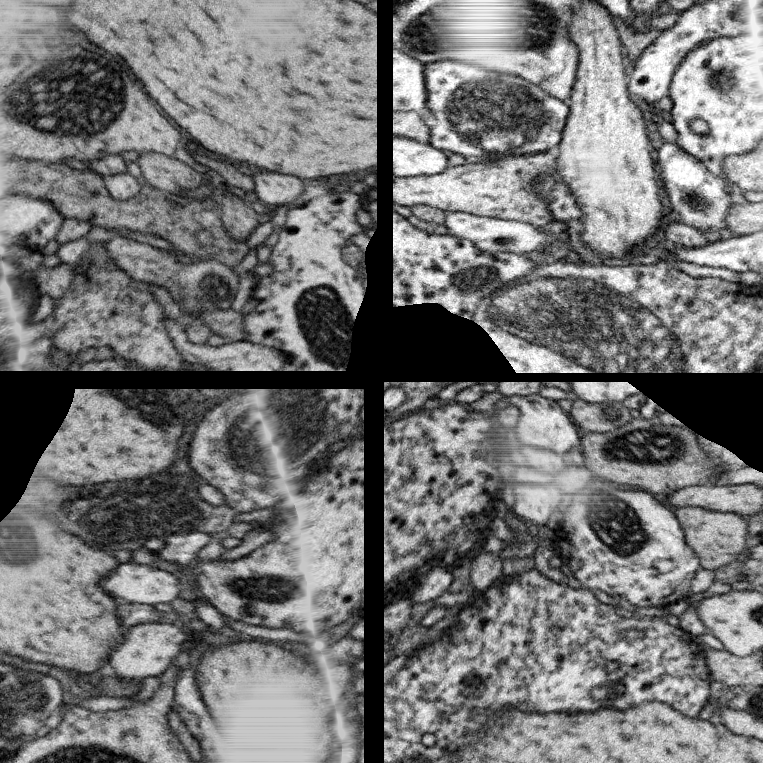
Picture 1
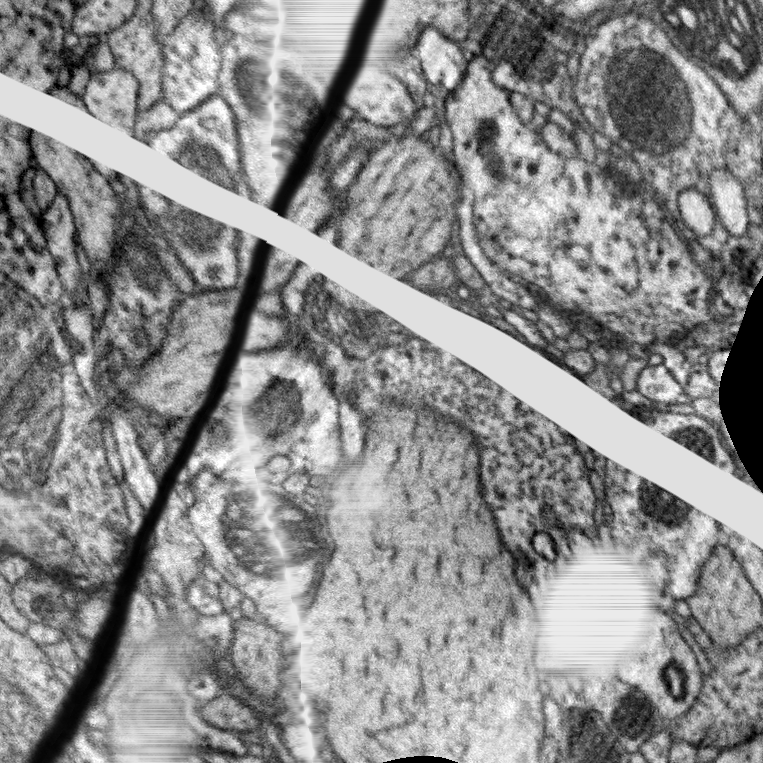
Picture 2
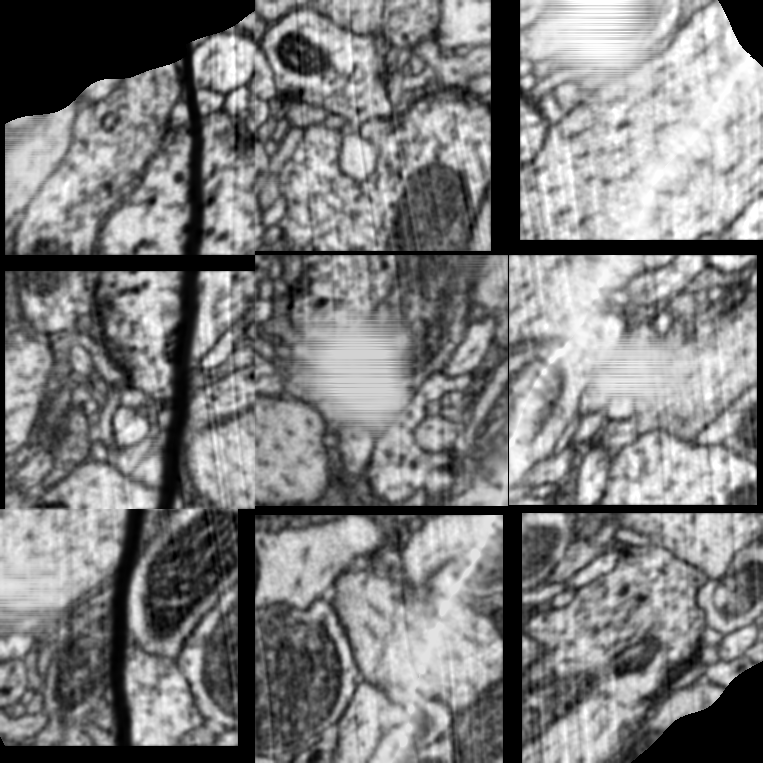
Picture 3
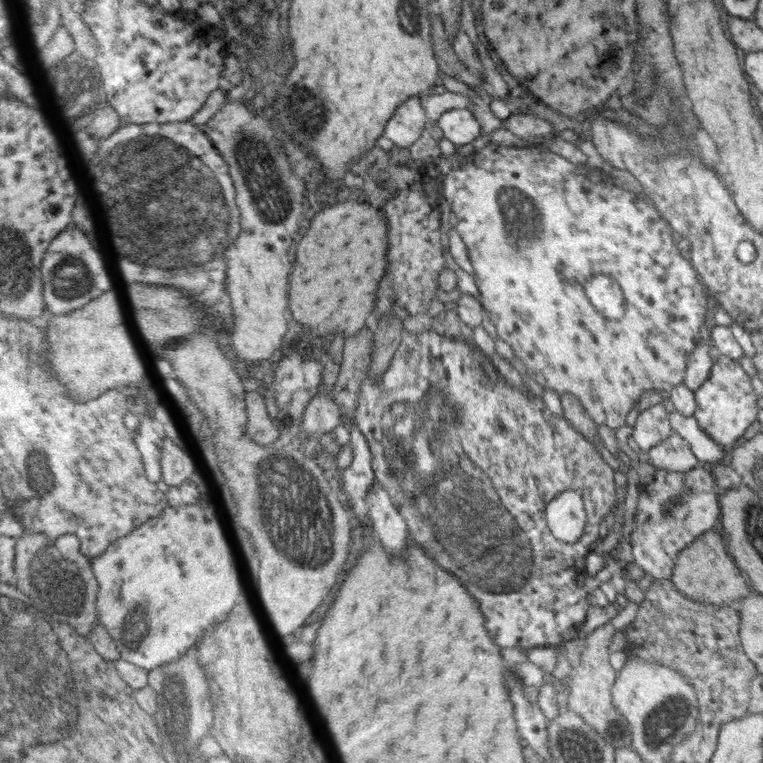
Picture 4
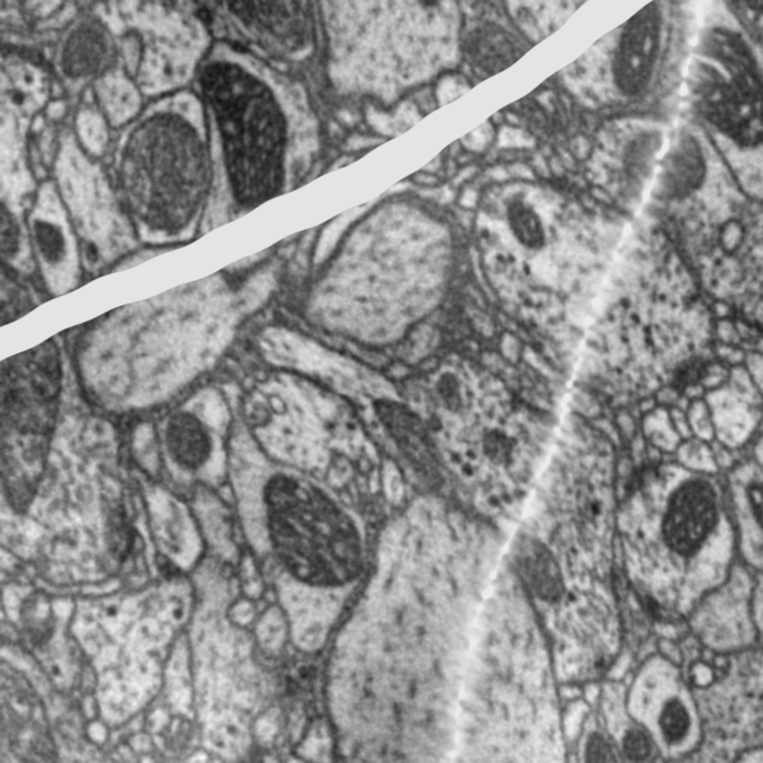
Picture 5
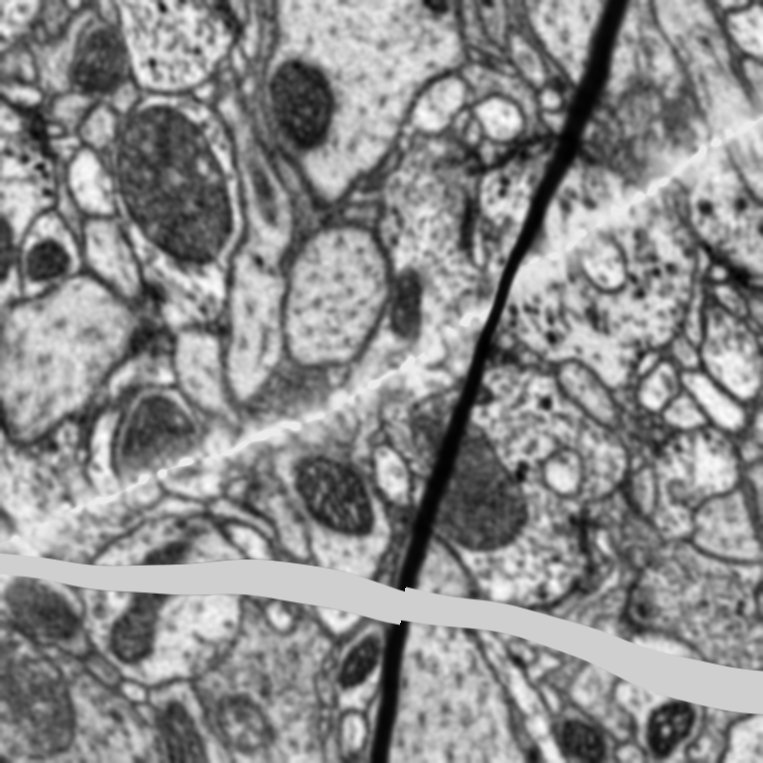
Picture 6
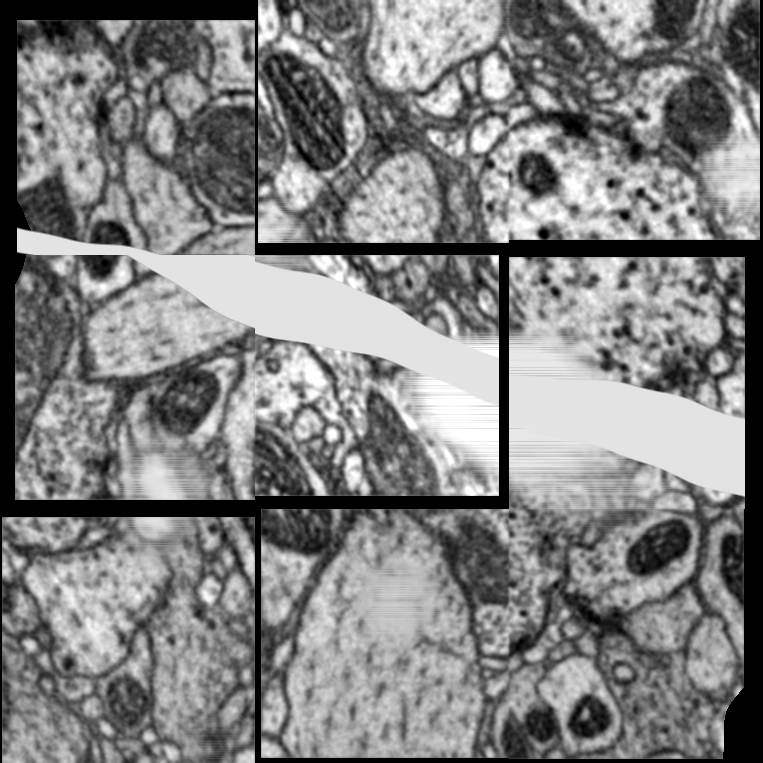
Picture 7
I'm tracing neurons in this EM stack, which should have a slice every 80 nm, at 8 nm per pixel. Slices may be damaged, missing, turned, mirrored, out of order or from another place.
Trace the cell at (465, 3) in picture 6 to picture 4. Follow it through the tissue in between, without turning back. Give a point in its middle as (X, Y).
(444, 54)

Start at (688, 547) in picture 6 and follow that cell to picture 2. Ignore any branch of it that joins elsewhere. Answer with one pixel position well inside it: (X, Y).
(748, 690)

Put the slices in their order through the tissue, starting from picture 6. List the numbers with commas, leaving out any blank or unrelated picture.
6, 4, 3, 7, 5, 1, 2

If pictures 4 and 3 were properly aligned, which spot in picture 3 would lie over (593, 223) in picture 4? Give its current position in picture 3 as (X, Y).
(158, 276)

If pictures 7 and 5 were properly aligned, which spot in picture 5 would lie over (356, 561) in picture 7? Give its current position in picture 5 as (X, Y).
(395, 583)

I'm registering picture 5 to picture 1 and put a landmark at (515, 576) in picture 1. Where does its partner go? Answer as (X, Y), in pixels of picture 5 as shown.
(591, 436)

